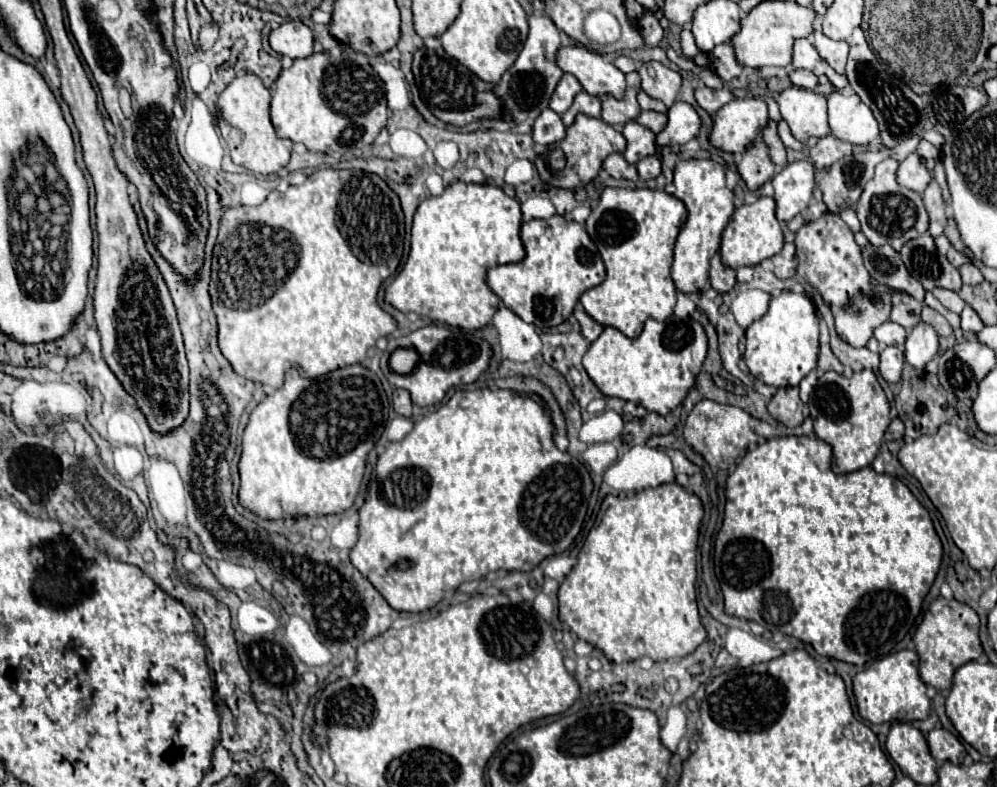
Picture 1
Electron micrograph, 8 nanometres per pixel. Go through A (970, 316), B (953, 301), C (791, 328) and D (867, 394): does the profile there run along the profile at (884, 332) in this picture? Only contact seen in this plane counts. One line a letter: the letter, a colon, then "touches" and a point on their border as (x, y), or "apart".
A: apart
B: apart
C: apart
D: apart

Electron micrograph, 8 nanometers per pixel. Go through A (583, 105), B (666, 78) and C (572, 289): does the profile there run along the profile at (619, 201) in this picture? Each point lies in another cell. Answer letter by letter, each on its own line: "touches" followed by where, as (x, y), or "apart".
A: apart
B: apart
C: touches (600, 258)

